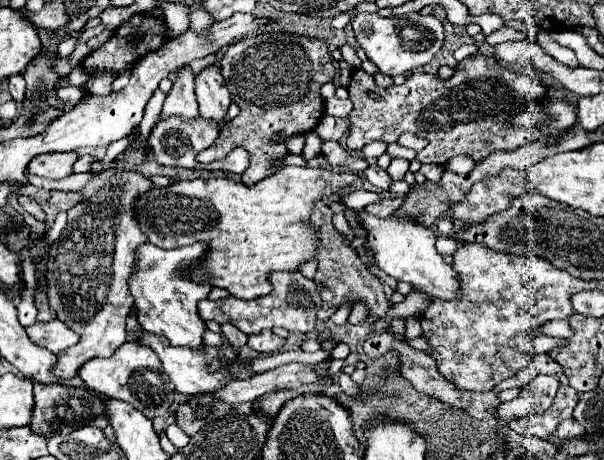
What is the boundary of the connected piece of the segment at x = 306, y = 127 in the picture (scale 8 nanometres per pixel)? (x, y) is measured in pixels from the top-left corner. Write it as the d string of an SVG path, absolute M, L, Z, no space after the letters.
M261 32L231 44L221 60L221 72L231 92L231 100L241 108L239 116L225 122L213 148L199 152L201 162L221 158L217 148L225 154L231 148L245 148L249 152L249 168L243 172L243 184L253 186L273 174L273 160L283 158L287 148L283 142L273 142L271 136L293 136L311 132L325 114L325 102L319 94L325 82L335 76L329 44L319 38L289 34L289 32Z

